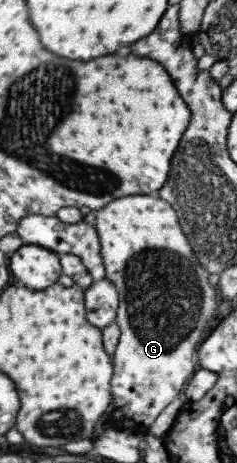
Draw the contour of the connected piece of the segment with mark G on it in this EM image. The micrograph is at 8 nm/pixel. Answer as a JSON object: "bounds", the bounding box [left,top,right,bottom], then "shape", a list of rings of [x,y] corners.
{"bounds":[89,194,221,430],"shape":[[[144,194],[122,196],[92,211],[89,218],[99,240],[105,278],[115,286],[119,300],[115,323],[120,334],[111,358],[111,403],[104,415],[113,428],[145,430],[160,411],[179,396],[187,380],[199,368],[195,352],[211,328],[209,321],[221,298],[216,287],[207,283],[208,272],[198,264],[198,258],[188,248],[186,238],[176,224],[176,212],[164,200]]]}

